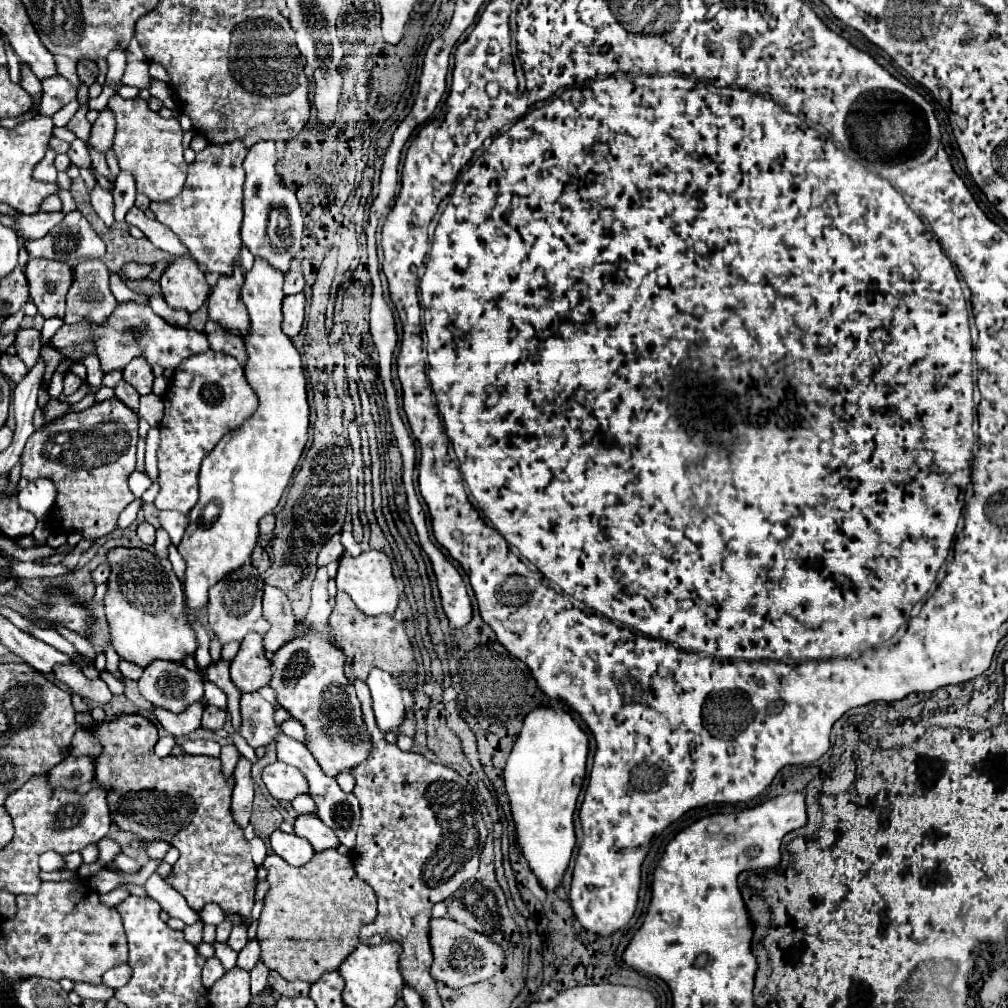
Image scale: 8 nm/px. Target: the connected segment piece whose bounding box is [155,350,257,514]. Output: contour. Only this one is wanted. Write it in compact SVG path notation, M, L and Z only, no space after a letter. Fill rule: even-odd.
M207 350L207 352L201 352L199 356L189 356L187 360L183 360L183 364L179 364L179 368L175 368L171 384L169 384L167 392L163 394L163 402L165 402L165 416L159 424L161 444L157 450L159 488L161 490L155 498L155 506L159 510L177 510L177 512L187 514L199 500L201 460L215 448L215 444L225 434L235 430L241 422L247 420L247 416L251 416L255 412L257 396L243 376L243 366L233 356Z

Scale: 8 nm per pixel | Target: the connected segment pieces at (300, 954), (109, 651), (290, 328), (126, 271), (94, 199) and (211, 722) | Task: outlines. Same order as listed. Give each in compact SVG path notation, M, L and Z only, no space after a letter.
M325 850L325 852L321 852L321 854L315 854L309 864L299 866L299 868L287 864L283 858L279 858L279 856L275 856L275 854L269 854L269 856L265 858L263 866L269 870L267 880L271 882L271 890L269 890L267 896L265 896L265 908L263 908L263 912L261 912L261 916L259 916L259 928L257 928L257 936L259 936L259 942L261 942L261 960L263 960L265 966L277 970L285 980L307 980L307 982L313 984L313 982L317 982L325 972L335 970L335 968L353 952L355 944L359 942L357 934L359 934L361 926L365 926L365 924L369 924L369 922L375 920L375 916L377 916L377 898L375 898L375 892L373 892L371 886L367 886L367 884L355 874L351 858L339 854L337 850Z
M107 642L105 657L106 657L106 669L110 673L112 673L117 679L120 679L121 675L118 670L118 665L121 659L115 652L110 642Z
M293 294L283 300L283 332L289 338L295 338L303 328L305 318L305 294Z
M128 263L123 266L121 273L129 280L146 278L151 272L151 267L137 263Z
M97 186L91 190L91 204L95 208L95 212L99 214L99 218L105 222L105 226L113 226L115 218L113 218L113 196L109 190L105 190L103 186Z
M207 706L203 712L203 722L201 726L207 730L221 730L227 718L227 710L217 708L217 706Z

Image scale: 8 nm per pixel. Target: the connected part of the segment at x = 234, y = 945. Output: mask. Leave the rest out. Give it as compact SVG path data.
M243 925L233 926L230 937L227 941L227 944L237 953L239 953L247 944L247 928Z

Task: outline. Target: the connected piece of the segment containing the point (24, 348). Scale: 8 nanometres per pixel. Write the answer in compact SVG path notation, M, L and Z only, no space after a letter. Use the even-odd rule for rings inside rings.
M19 330L17 338L15 338L15 348L17 348L17 356L31 370L35 366L35 360L39 360L39 350L41 350L39 332L37 330Z

